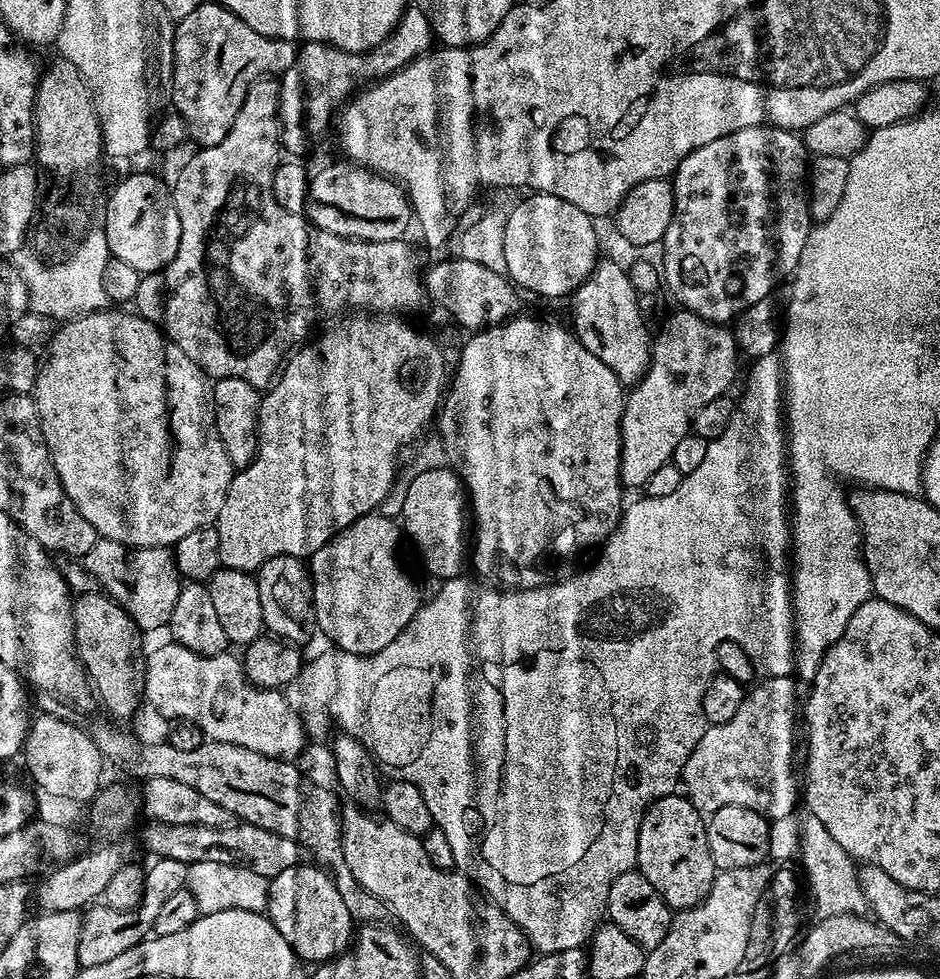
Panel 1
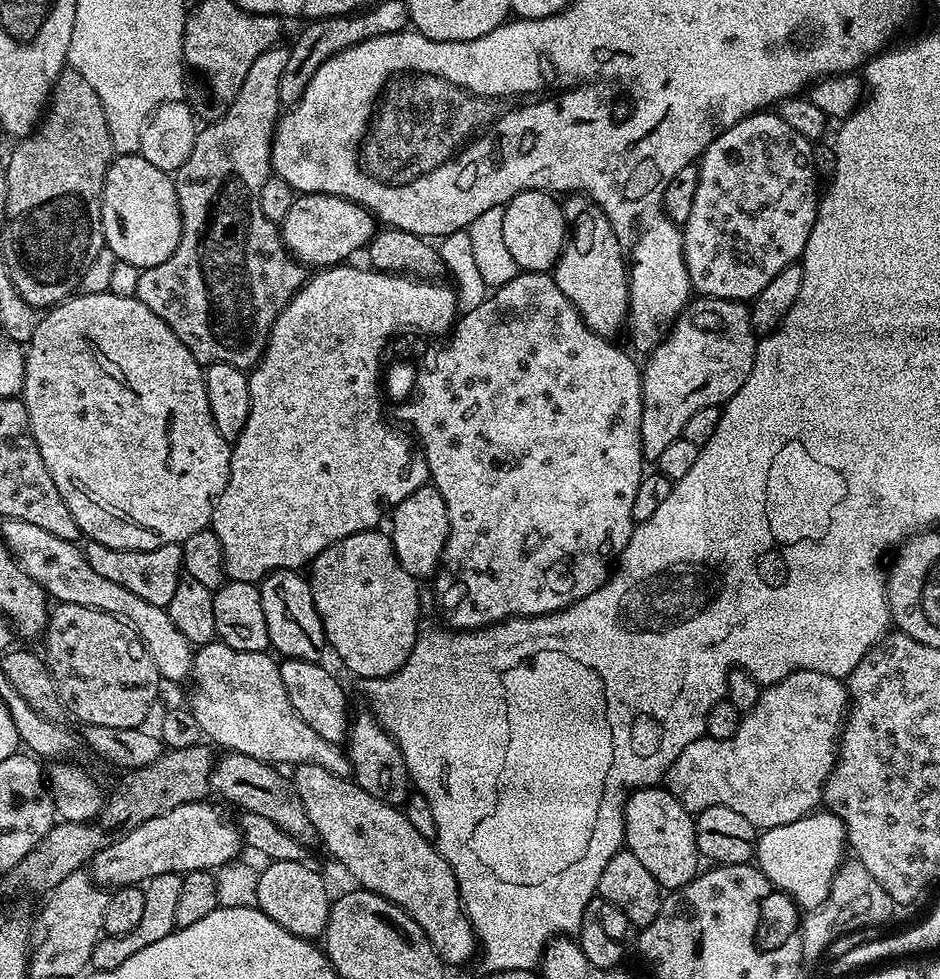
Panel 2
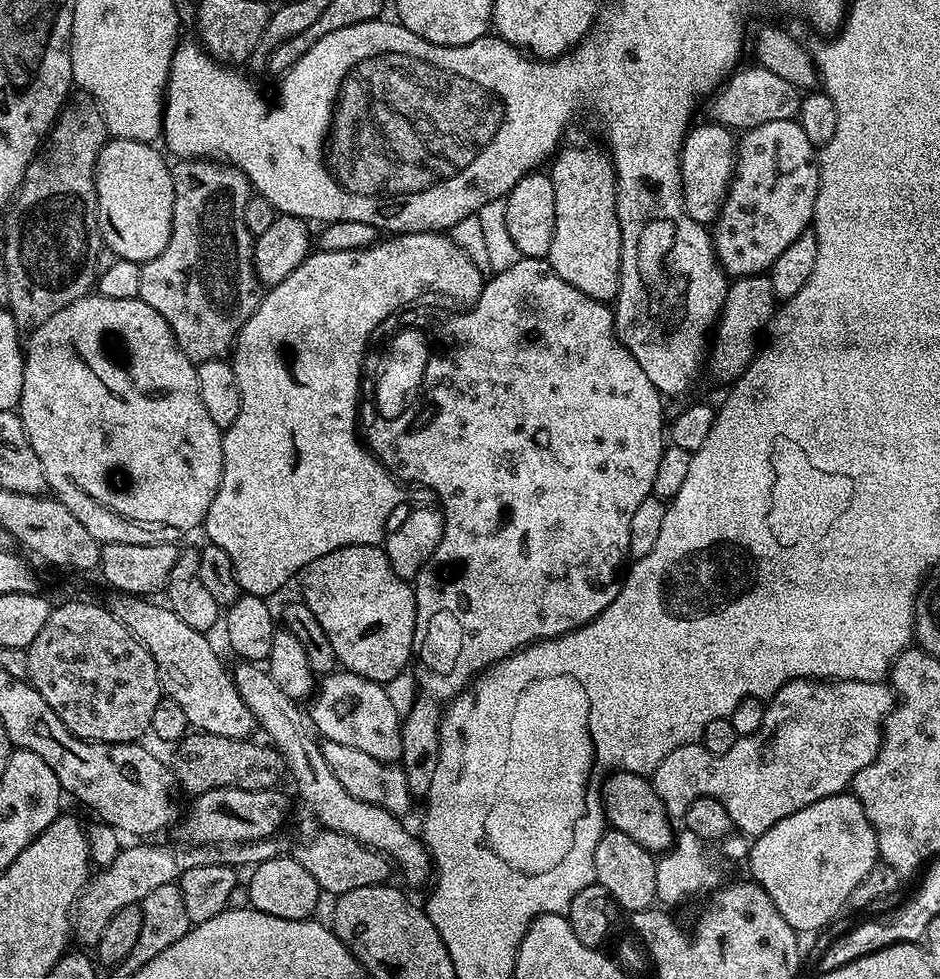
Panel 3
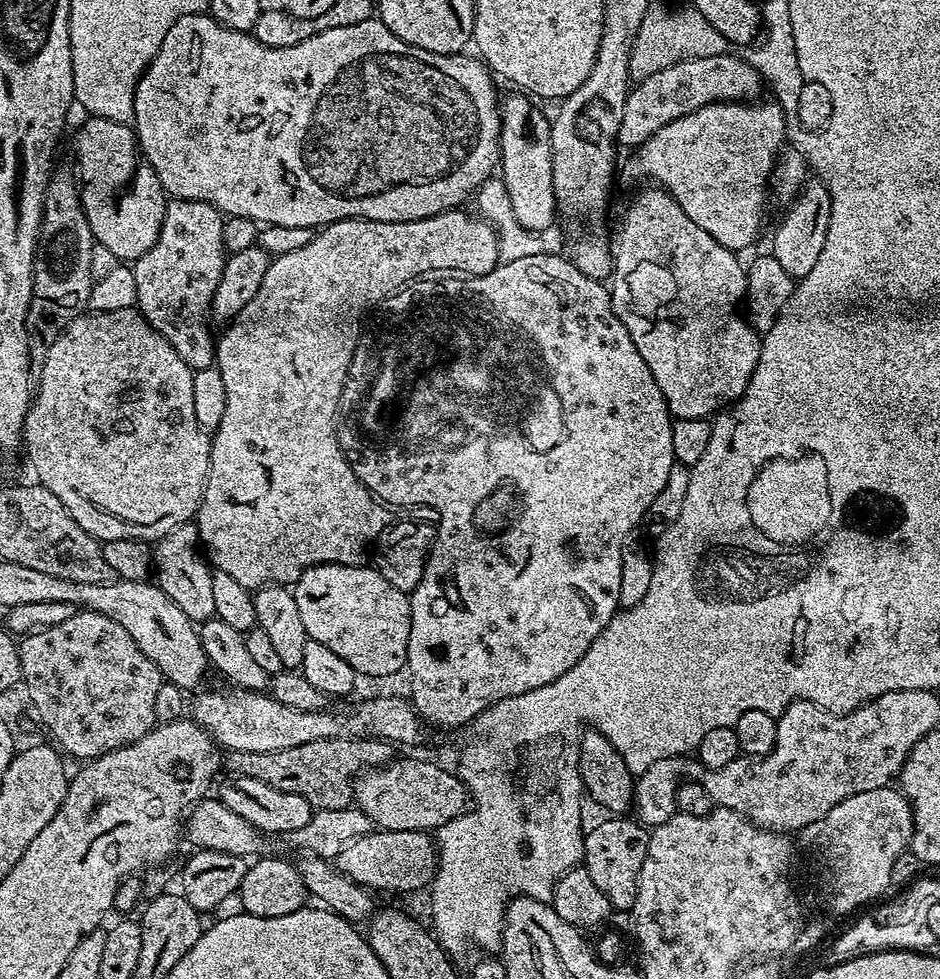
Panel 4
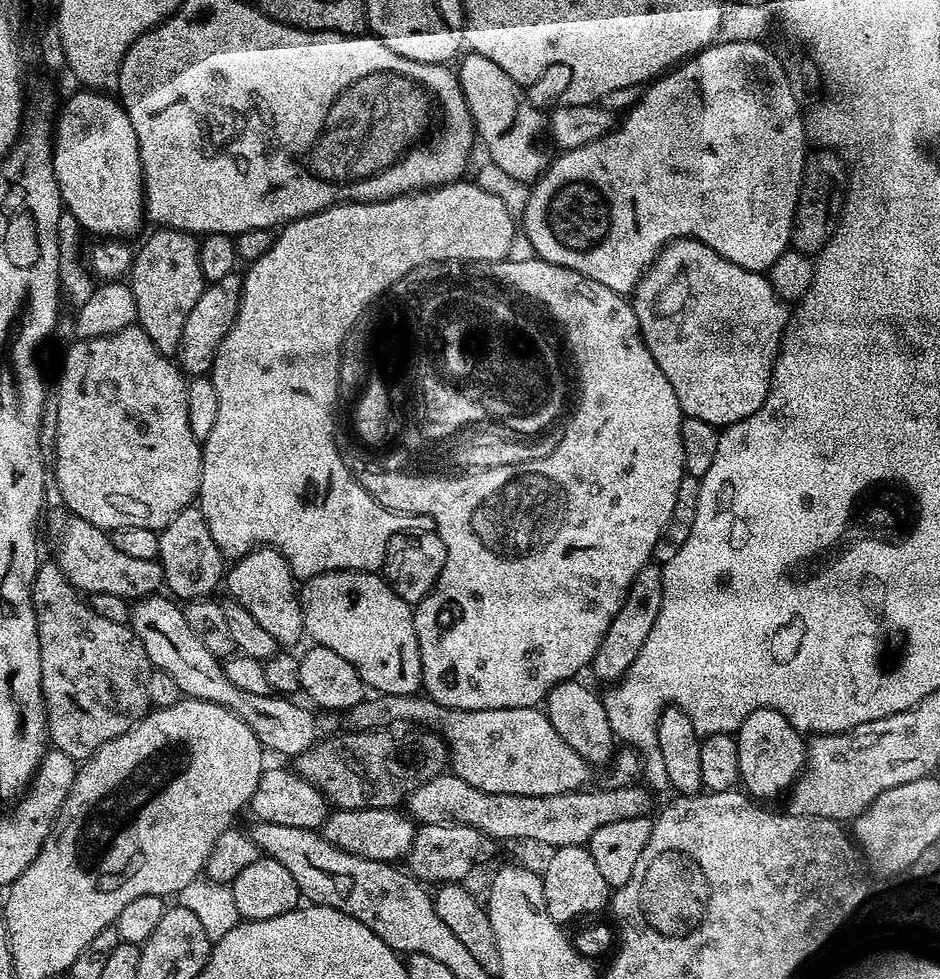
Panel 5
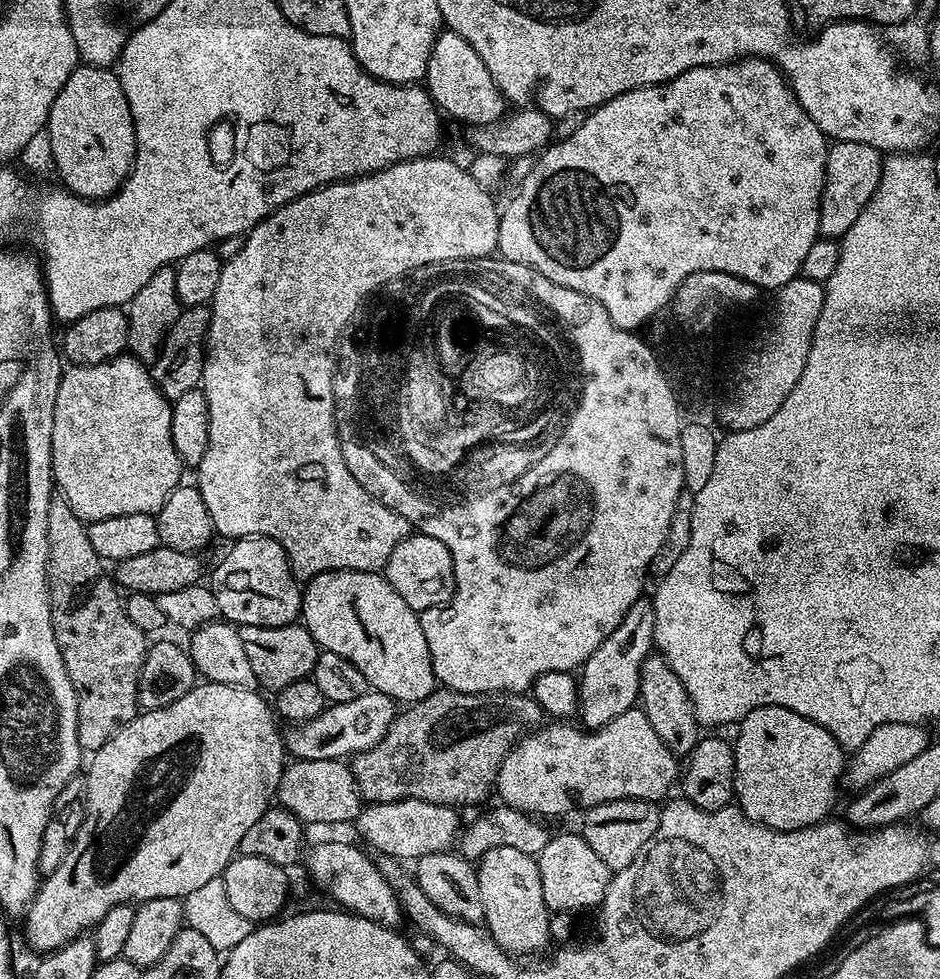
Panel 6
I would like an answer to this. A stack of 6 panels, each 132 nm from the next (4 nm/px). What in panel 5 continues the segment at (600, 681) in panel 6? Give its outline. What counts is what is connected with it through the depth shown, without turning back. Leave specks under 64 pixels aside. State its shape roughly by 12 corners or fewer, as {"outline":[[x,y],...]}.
{"outline":[[659,567],[634,578],[590,665],[618,682],[662,606]]}

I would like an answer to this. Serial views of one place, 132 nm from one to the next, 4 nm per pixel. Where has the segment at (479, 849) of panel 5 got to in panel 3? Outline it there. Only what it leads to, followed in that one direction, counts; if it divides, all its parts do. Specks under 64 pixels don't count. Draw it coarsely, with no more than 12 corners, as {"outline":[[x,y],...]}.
{"outline":[[320,830],[294,859],[332,898],[385,883],[384,853]]}

